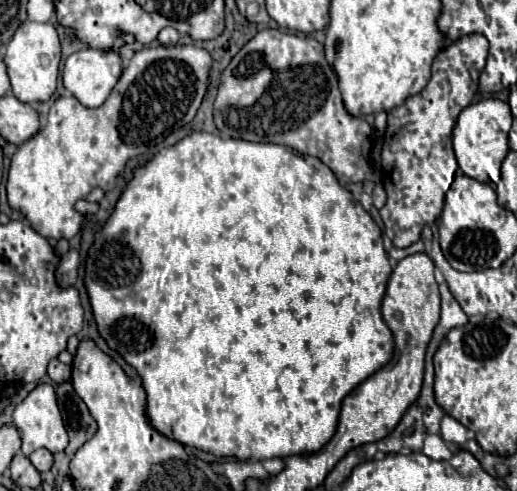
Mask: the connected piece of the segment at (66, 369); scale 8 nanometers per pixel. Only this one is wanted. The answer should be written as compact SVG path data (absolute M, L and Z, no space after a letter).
M55 358L50 361L47 374L53 382L61 384L68 381L71 377L71 367L61 363L58 358Z

